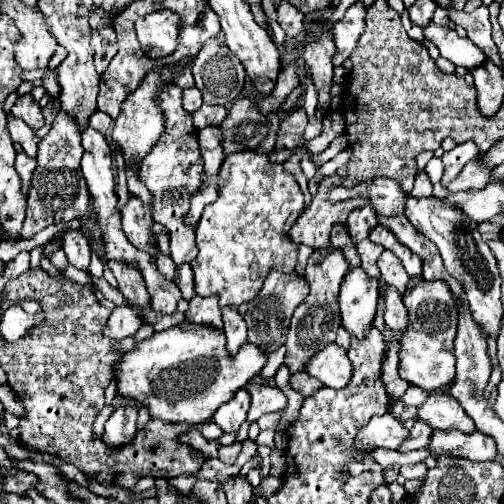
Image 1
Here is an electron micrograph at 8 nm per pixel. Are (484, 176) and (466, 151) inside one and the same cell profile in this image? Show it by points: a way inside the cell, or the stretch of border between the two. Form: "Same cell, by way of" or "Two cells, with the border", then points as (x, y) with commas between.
Two cells, with the border (446, 187), (452, 183), (452, 180), (455, 180), (455, 177), (458, 177), (458, 174), (466, 167), (466, 164), (470, 163), (470, 160), (478, 157)

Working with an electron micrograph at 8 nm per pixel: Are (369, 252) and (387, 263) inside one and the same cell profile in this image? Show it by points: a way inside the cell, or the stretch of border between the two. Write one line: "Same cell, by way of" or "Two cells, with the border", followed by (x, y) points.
Two cells, with the border (380, 280), (381, 274), (377, 267), (377, 261), (385, 249)

